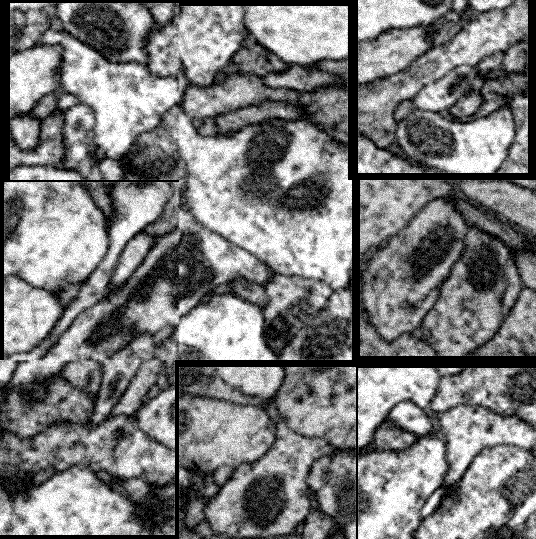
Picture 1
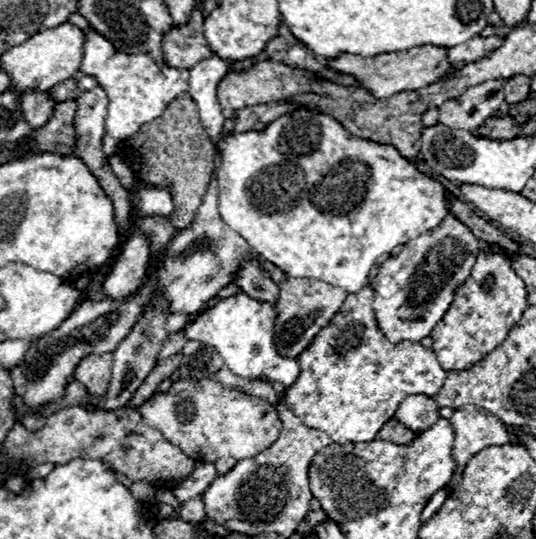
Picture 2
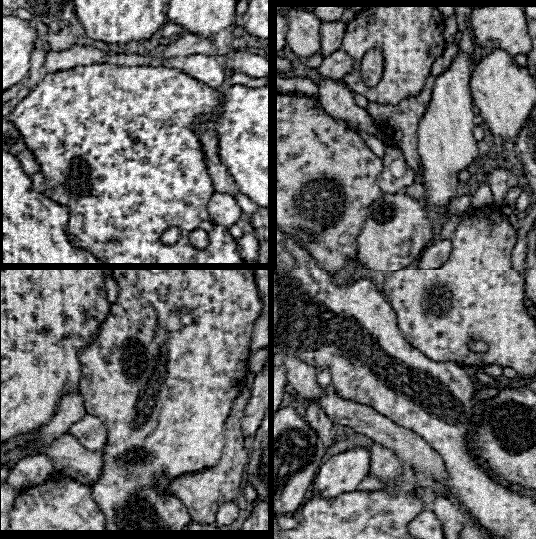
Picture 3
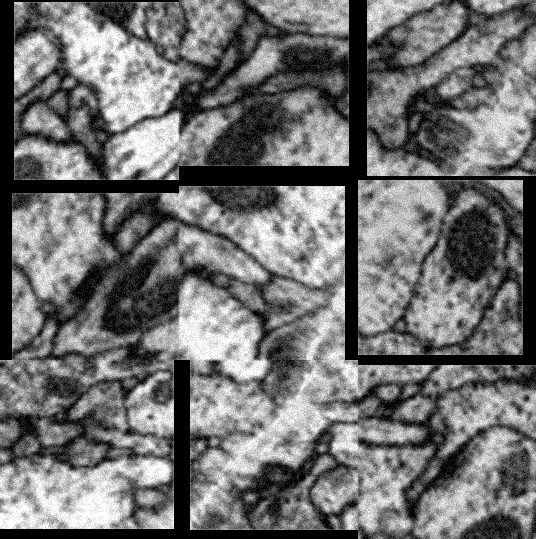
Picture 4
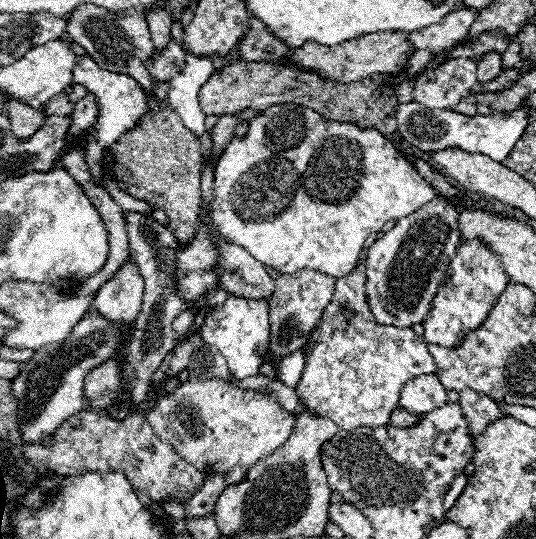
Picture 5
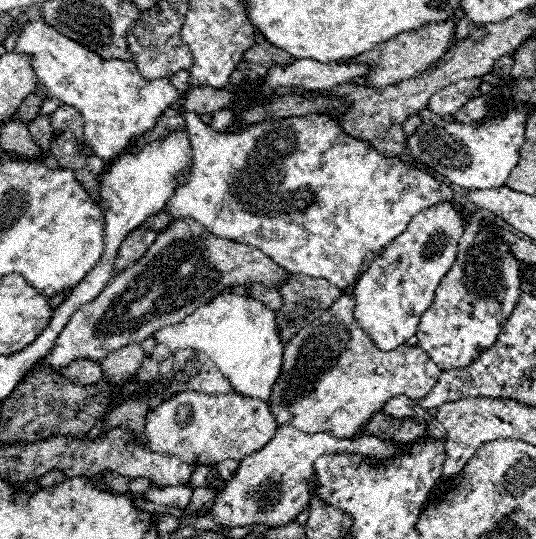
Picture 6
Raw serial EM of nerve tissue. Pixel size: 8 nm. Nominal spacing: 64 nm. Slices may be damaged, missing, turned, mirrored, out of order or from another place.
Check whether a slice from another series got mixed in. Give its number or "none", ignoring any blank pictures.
3

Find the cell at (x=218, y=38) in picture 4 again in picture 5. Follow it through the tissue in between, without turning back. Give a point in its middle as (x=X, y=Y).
(x=220, y=22)

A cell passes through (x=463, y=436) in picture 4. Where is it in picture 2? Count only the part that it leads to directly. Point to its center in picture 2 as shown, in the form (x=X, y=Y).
(x=475, y=428)

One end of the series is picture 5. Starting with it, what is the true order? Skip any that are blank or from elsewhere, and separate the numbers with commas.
5, 2, 1, 6, 4

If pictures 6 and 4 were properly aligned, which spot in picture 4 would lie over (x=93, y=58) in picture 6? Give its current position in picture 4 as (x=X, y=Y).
(x=119, y=34)

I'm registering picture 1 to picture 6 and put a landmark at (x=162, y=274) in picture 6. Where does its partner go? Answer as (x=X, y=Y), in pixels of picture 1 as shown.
(x=166, y=276)

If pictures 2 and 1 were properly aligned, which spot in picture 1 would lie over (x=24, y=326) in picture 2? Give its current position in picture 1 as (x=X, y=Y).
(x=19, y=340)

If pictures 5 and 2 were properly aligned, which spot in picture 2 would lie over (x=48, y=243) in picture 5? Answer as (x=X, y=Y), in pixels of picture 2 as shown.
(x=58, y=232)

